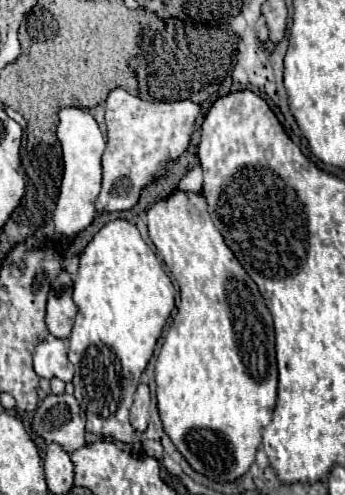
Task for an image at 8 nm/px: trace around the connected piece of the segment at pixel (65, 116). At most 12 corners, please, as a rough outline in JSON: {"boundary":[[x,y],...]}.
{"boundary":[[82,108],[60,110],[64,172],[52,220],[74,238],[96,216],[106,140]]}

